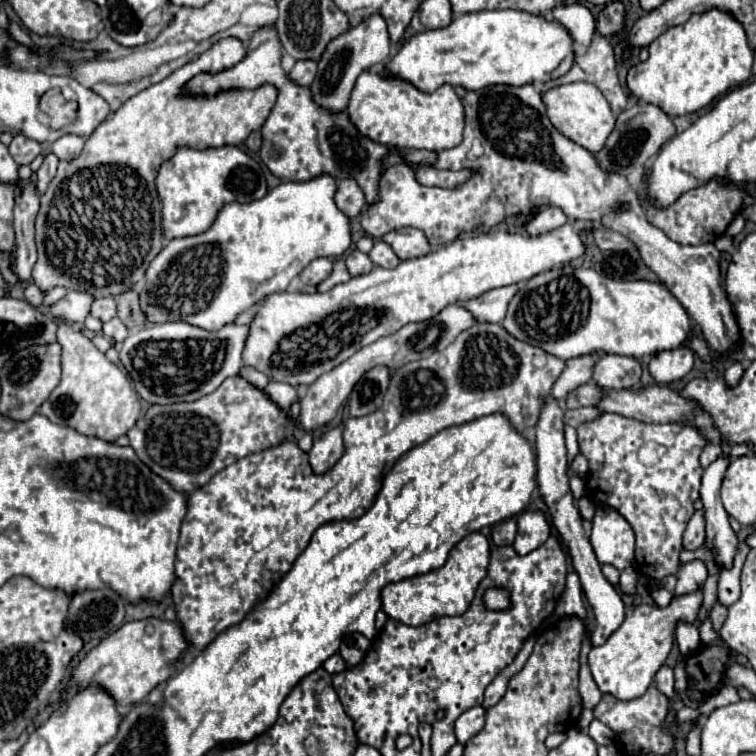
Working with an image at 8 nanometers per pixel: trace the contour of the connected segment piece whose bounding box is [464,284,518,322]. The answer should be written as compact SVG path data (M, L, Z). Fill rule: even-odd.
M518 284L494 288L478 298L468 300L464 306L476 316L478 322L502 322L506 316L506 306L516 292L518 292Z

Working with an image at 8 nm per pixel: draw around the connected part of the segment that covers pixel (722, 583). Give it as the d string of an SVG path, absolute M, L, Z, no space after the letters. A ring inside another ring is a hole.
M740 542L738 554L734 558L734 566L730 570L722 570L720 572L720 578L718 578L718 600L724 606L730 606L740 598L740 572L742 572L742 564L744 564L748 552L750 552L750 546L746 542Z

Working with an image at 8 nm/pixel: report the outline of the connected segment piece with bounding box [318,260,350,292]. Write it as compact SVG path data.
M338 260L338 262L334 262L332 274L324 282L318 284L318 292L326 292L326 290L334 288L336 284L342 284L342 282L348 282L348 280L350 280L350 274L346 270L346 264L342 260Z

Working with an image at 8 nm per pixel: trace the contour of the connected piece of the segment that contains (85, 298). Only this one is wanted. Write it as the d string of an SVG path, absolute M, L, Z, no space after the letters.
M68 292L62 300L58 300L56 304L52 304L48 308L52 318L62 318L68 324L72 322L84 322L84 318L90 312L92 306L92 296L86 292Z

